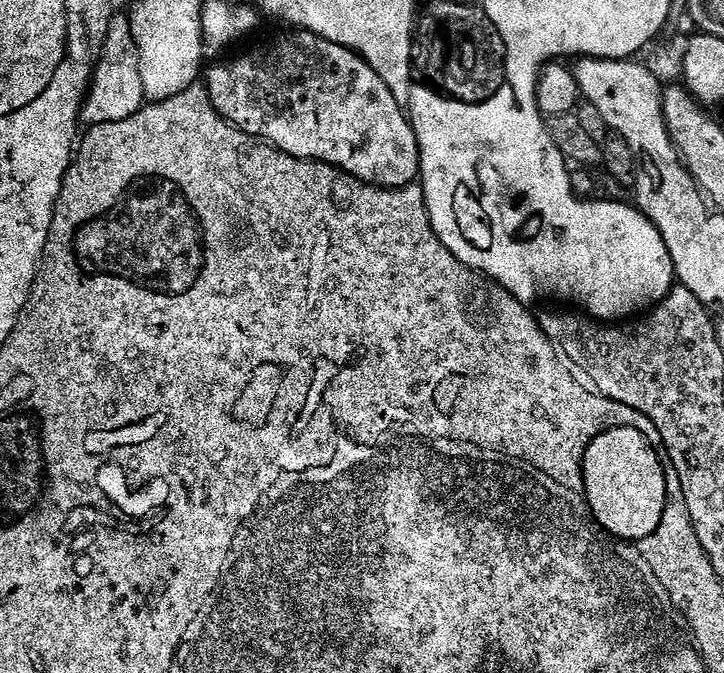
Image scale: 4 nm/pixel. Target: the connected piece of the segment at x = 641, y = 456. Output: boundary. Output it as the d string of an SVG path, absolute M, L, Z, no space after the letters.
M632 420L632 424L608 424L608 428L600 428L592 440L584 440L584 452L580 452L580 500L584 500L584 508L588 508L592 528L600 528L608 540L628 544L628 548L632 548L632 544L640 548L644 540L656 540L660 528L668 524L672 504L688 504L683 479L674 466L672 453L662 434L656 428L640 428L636 420Z

